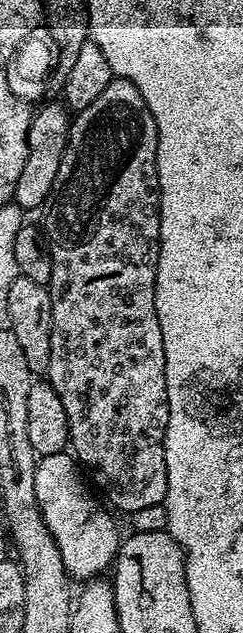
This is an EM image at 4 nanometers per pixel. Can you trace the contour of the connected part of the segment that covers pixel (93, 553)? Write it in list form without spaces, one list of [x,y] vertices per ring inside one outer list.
[[[70,453],[45,454],[36,461],[33,488],[37,491],[37,504],[41,508],[45,528],[49,528],[49,532],[61,552],[61,560],[65,564],[67,573],[75,580],[78,578],[83,578],[82,580],[98,579],[103,574],[102,570],[106,566],[108,569],[114,563],[121,541],[121,533],[119,534],[114,520],[111,519],[112,511],[98,497],[95,499],[91,495],[92,487],[89,482],[89,487],[87,487],[86,481],[88,482],[88,479],[85,477],[80,463]]]

